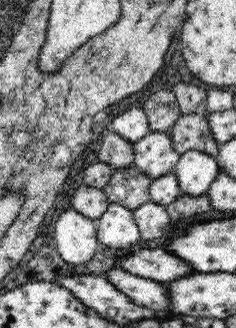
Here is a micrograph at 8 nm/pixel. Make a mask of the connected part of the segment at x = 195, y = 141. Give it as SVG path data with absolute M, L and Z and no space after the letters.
M193 112L179 116L169 134L174 150L179 155L191 150L207 152L213 156L218 154L219 144L210 130L207 114Z

